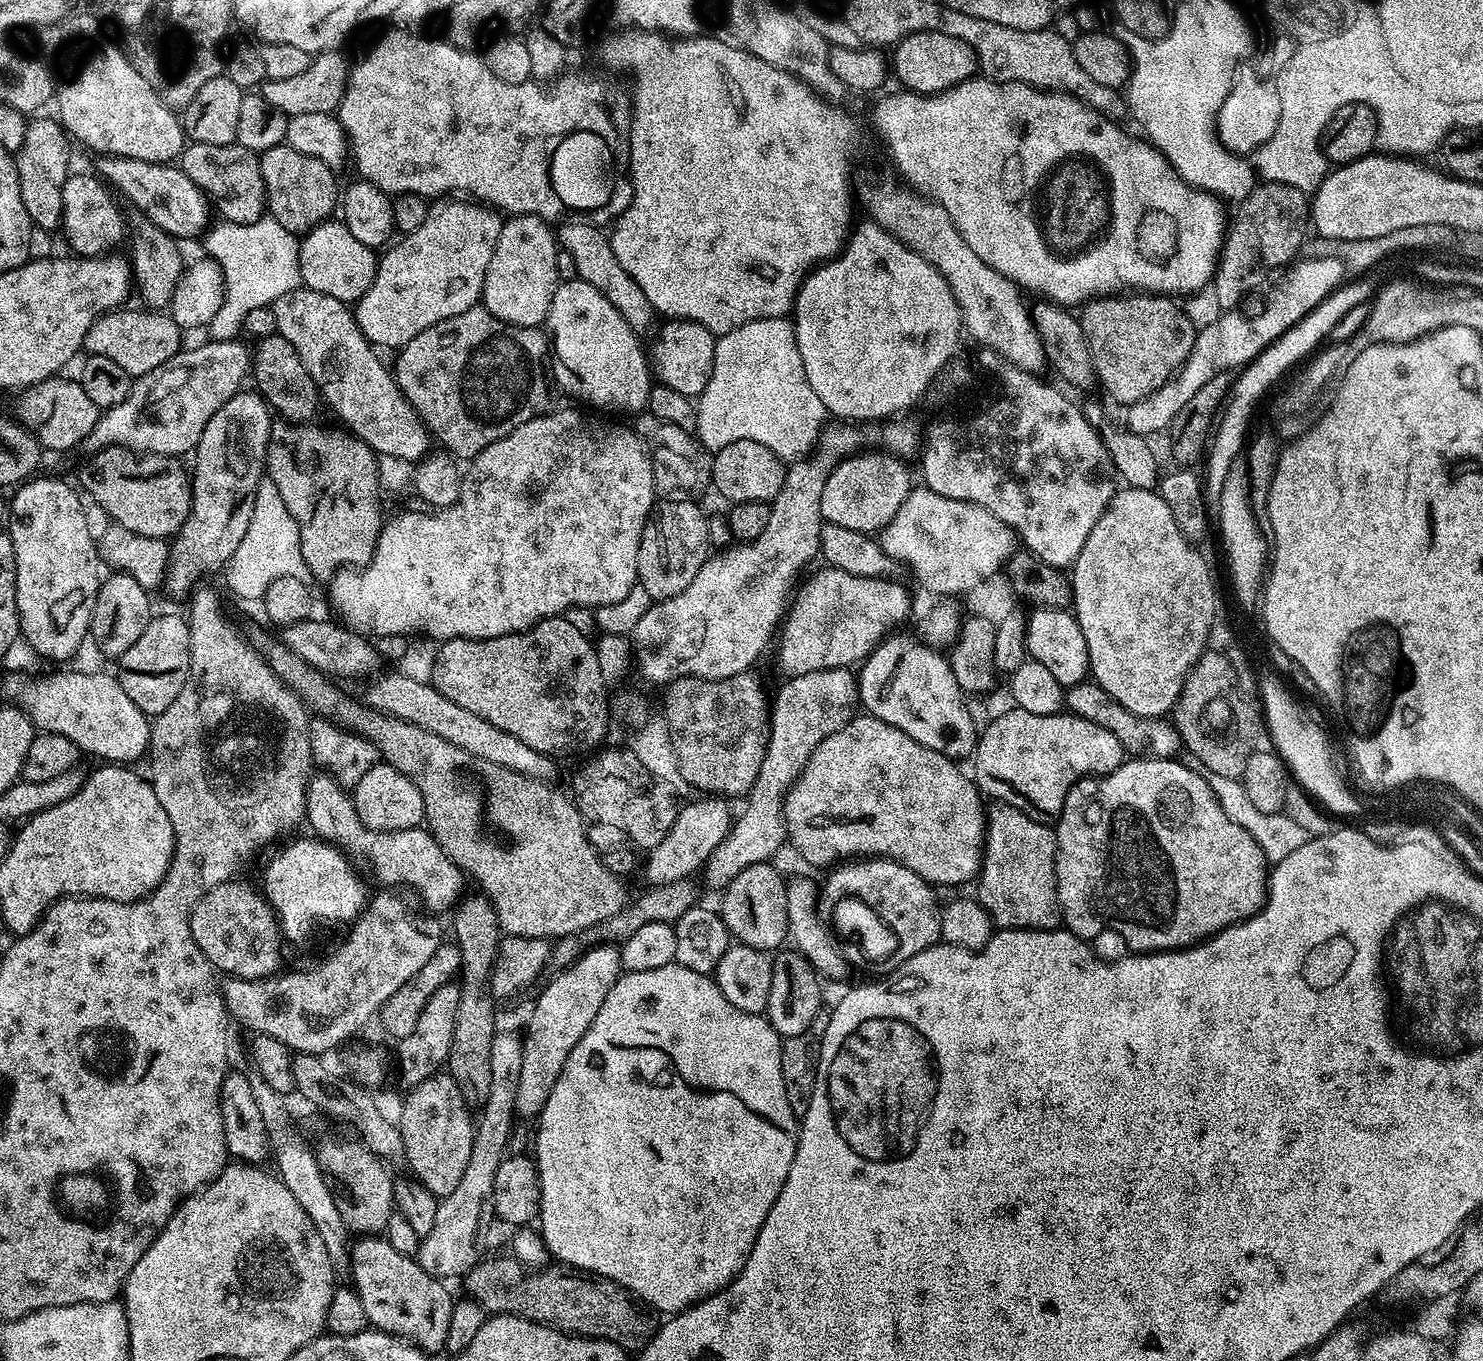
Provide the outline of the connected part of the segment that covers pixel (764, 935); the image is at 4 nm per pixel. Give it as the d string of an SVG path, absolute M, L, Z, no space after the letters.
M765 862L746 866L730 886L723 889L724 901L718 907L718 915L723 918L729 933L739 943L753 947L764 953L771 953L771 948L779 949L783 940L789 939L788 911L786 910L786 890L789 881L775 868L775 863Z

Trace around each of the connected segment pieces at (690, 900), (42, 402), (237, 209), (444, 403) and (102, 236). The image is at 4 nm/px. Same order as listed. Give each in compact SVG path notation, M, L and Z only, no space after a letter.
M689 878L678 882L670 882L669 884L653 884L645 887L645 892L637 900L635 897L618 914L606 918L606 922L598 922L584 932L578 932L574 936L561 936L559 940L555 941L552 944L551 967L556 970L568 968L579 958L581 952L595 948L598 944L615 944L619 946L634 934L638 934L638 929L646 926L646 922L662 922L663 924L675 925L676 920L682 918L682 914L686 914L686 910L697 907L695 883L697 884L695 879Z
M57 374L48 380L33 384L19 393L15 415L21 424L40 441L41 449L52 452L68 452L80 448L85 438L94 430L102 409L90 402L79 379L67 380L67 375Z
M189 143L178 157L178 166L208 197L211 207L221 212L223 219L229 224L249 224L265 215L268 199L262 182L260 158L257 153L246 150L242 145L227 144L226 146L210 146L209 144Z
M477 306L462 314L454 314L454 318L446 318L422 330L422 334L399 349L397 356L400 356L394 367L397 386L428 432L437 441L440 439L439 447L457 461L472 461L490 446L490 442L506 438L510 430L549 411L553 388L550 383L549 337L539 327L524 328L500 321L486 307Z
M84 172L69 175L62 188L62 233L72 246L71 251L80 258L103 256L119 249L116 247L123 242L126 232L125 209L116 205L117 197L109 191L105 181L92 176Z

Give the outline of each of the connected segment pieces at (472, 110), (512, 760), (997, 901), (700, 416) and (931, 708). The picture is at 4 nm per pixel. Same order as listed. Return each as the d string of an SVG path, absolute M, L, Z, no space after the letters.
M416 30L400 31L404 32L386 33L357 64L355 61L351 65L348 74L348 85L338 107L338 119L348 136L350 164L356 167L355 175L359 179L369 180L393 197L418 194L425 198L444 198L449 194L460 193L509 217L536 215L547 222L556 222L556 196L552 196L552 188L548 188L548 152L552 152L556 136L540 136L540 124L544 124L544 128L552 128L552 92L540 92L540 82L535 79L521 84L502 82L502 78L490 70L487 59L481 53L479 56L471 47L461 46L448 38L435 40L432 36L419 36Z
M386 672L371 681L373 684L369 686L368 693L362 696L363 703L388 716L405 720L414 726L422 726L422 730L430 730L430 734L446 738L446 742L458 746L458 750L466 750L466 754L474 754L474 758L482 758L482 762L494 762L494 766L514 770L535 780L555 781L557 761L553 757L530 750L530 746L518 742L518 738L512 734L498 730L498 726L486 722L486 718L478 718L478 714L470 714L470 710L450 702L450 698L446 698L446 694L439 692L427 679L415 680L400 672Z
M992 802L986 808L984 861L975 881L975 899L988 912L997 929L1032 928L1051 932L1062 924L1056 889L1056 833L1042 822L1034 822L1014 806Z
M783 316L746 322L738 326L738 330L730 330L717 339L712 376L708 379L706 390L700 392L695 405L694 435L709 452L714 454L722 446L730 446L730 442L753 440L762 442L766 450L774 450L779 460L785 462L805 459L821 443L830 416L822 406L822 398L810 390L806 366L802 366L802 354L798 354L796 331L791 319Z
M885 635L859 665L863 711L902 730L902 734L910 734L914 742L957 762L963 761L963 756L975 753L978 739L966 694L958 686L958 678L954 678L947 655L913 636Z

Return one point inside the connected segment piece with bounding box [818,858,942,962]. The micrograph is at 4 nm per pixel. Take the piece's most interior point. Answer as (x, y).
(905, 903)

